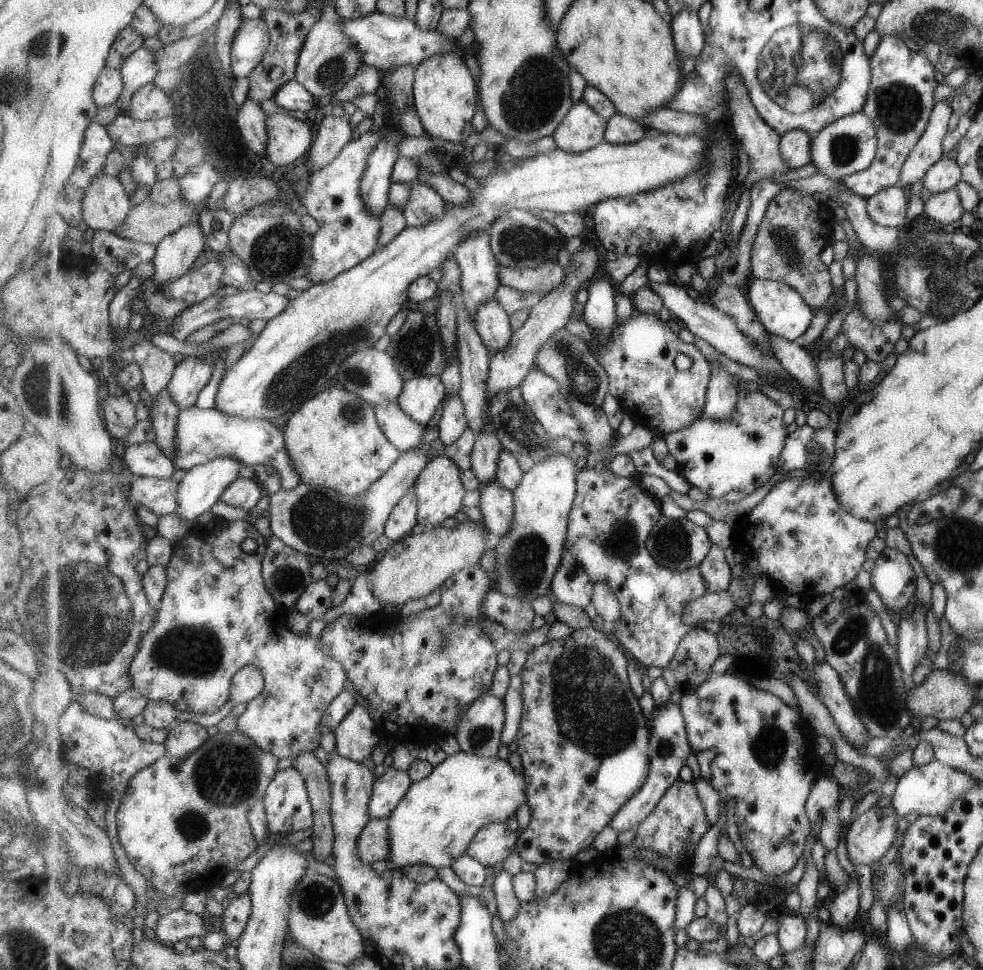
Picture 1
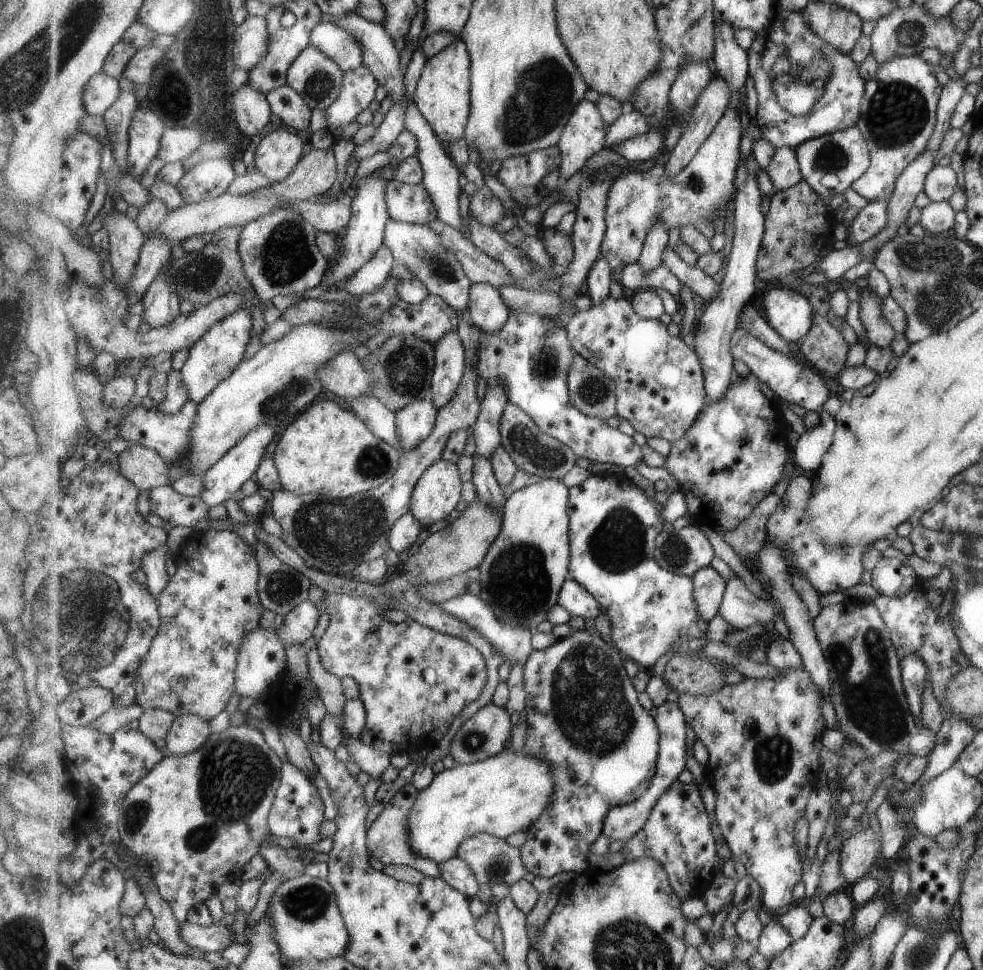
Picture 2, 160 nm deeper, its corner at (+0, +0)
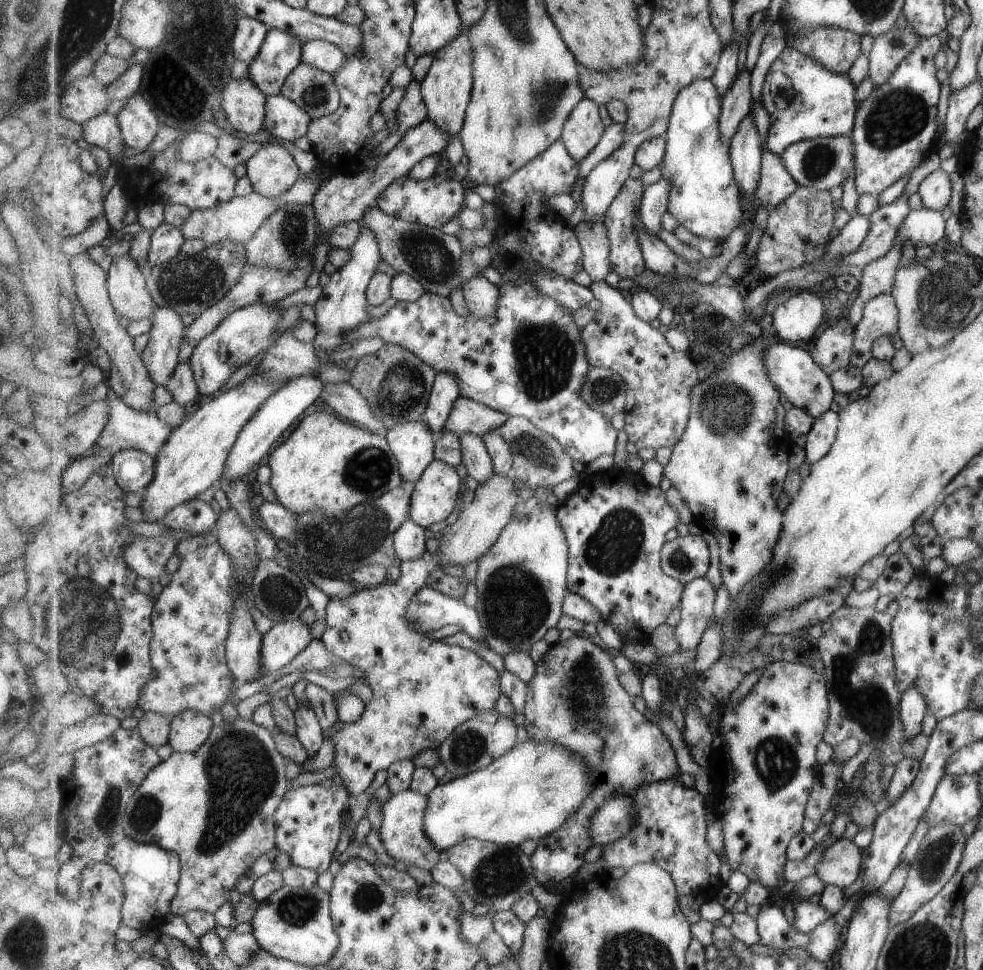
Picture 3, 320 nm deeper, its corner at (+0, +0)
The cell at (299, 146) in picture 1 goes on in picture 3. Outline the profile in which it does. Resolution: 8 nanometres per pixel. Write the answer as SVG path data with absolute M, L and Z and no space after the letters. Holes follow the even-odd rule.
M265 144L246 167L254 191L269 198L291 190L303 174L295 156L283 144Z

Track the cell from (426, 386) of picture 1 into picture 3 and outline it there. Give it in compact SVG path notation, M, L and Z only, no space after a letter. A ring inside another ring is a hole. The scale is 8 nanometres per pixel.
M407 420L407 422L399 422L397 426L389 429L386 438L389 440L389 445L400 463L403 479L415 483L419 482L423 472L433 463L433 460L436 460L438 437L435 432L423 420Z

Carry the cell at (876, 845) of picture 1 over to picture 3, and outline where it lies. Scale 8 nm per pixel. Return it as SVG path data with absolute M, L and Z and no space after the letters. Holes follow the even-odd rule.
M840 838L823 850L816 874L827 885L851 886L861 868L861 853L852 840Z

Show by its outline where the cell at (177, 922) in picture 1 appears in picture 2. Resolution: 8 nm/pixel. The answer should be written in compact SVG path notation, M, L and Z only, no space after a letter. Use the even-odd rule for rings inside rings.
M188 919L180 922L181 938L195 949L203 952L217 952L229 948L235 942L235 930L230 928L229 922L199 926Z

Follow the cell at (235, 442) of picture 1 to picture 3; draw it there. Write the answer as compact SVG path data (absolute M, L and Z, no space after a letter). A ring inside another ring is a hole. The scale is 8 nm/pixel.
M113 390L109 391L108 398L111 400L109 422L107 422L107 426L105 426L99 440L99 444L103 446L103 449L115 453L124 449L138 449L156 457L165 444L169 442L169 436L175 426L161 420L155 411L135 410L133 406L126 404Z

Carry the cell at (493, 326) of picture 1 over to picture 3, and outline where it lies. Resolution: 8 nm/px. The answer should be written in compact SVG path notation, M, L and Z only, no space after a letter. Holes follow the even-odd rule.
M479 275L465 283L463 293L471 315L481 320L495 316L501 300L500 286Z

